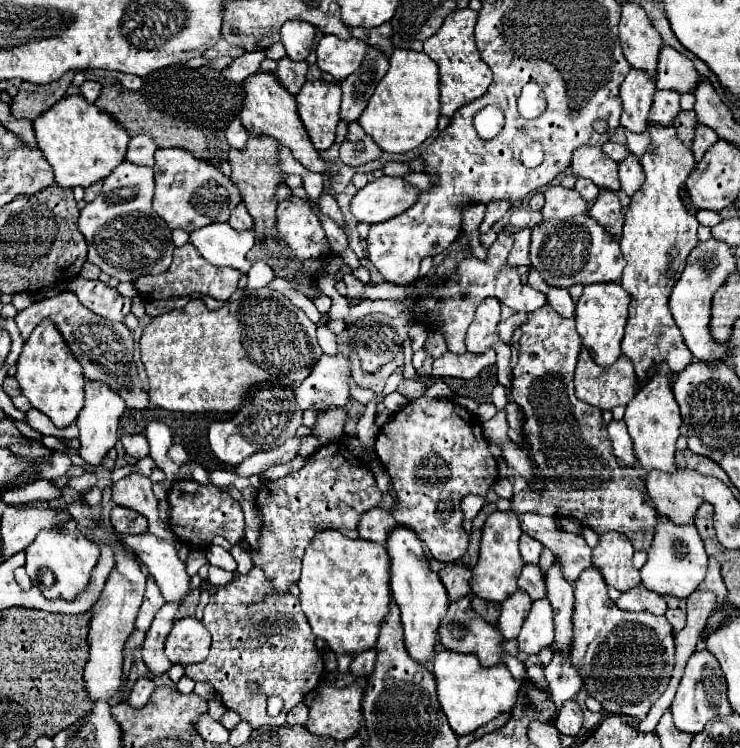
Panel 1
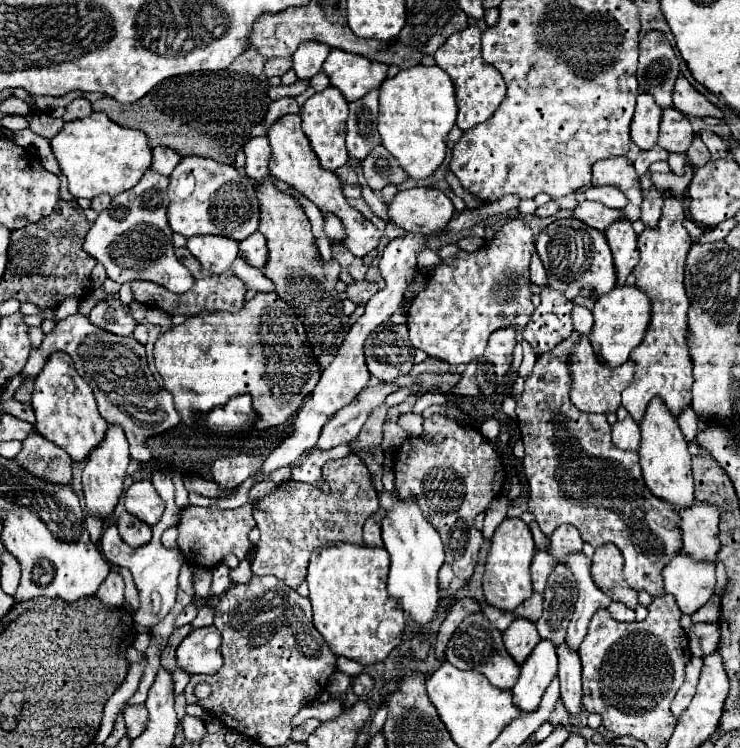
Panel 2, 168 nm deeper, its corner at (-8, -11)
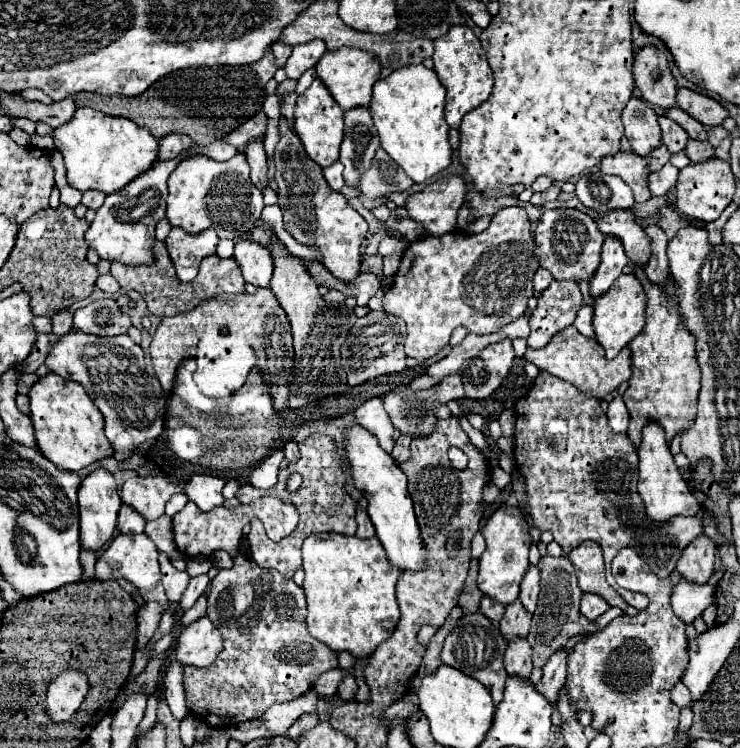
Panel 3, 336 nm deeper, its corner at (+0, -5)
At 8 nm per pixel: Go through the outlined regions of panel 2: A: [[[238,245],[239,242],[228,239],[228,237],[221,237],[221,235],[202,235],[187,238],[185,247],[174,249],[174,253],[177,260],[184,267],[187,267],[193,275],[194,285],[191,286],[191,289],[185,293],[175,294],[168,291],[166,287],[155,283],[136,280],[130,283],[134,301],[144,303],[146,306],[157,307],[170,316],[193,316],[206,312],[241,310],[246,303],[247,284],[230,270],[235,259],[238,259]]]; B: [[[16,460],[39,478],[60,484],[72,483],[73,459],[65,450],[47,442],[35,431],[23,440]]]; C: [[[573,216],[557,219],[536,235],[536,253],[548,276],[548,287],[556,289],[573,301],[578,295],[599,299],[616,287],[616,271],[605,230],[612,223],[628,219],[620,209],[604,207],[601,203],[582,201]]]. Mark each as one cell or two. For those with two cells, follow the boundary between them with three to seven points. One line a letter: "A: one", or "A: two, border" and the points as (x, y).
A: two, border (185, 246), (205, 268), (213, 272), (229, 270)
B: one
C: two, border (572, 217), (579, 218), (597, 230), (604, 232)

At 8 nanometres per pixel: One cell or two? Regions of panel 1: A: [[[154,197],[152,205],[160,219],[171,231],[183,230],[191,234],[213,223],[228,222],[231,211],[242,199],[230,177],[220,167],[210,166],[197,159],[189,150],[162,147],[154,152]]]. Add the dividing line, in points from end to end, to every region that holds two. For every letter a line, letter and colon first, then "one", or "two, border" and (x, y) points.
A: one

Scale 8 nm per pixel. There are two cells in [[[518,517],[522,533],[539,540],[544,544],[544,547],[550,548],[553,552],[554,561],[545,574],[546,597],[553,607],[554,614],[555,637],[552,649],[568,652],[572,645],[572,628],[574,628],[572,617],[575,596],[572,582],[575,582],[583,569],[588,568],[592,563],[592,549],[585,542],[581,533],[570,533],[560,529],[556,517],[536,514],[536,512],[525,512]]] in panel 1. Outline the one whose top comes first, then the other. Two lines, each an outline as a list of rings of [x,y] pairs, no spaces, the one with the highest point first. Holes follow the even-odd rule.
[[[525,512],[518,515],[522,533],[532,536],[550,548],[553,555],[559,557],[563,576],[570,583],[575,582],[592,563],[592,549],[581,533],[570,533],[560,529],[557,518]]]
[[[554,555],[546,575],[546,597],[553,607],[555,637],[552,649],[570,651],[572,645],[572,617],[574,611],[574,589],[572,583],[563,576],[559,557]]]

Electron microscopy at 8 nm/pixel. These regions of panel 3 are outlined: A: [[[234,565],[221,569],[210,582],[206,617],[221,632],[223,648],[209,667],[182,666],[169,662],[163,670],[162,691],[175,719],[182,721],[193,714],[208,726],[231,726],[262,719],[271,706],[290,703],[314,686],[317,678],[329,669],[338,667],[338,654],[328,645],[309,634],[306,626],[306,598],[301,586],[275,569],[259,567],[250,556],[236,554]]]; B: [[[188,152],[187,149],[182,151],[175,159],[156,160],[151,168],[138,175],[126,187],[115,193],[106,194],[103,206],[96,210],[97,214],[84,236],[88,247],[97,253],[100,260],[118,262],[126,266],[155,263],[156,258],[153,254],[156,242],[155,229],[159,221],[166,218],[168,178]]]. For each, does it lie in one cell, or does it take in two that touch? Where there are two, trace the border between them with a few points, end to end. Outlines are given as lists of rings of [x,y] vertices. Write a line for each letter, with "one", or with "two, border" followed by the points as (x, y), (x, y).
A: two, border (184, 666), (181, 684), (184, 701), (191, 713)
B: one

